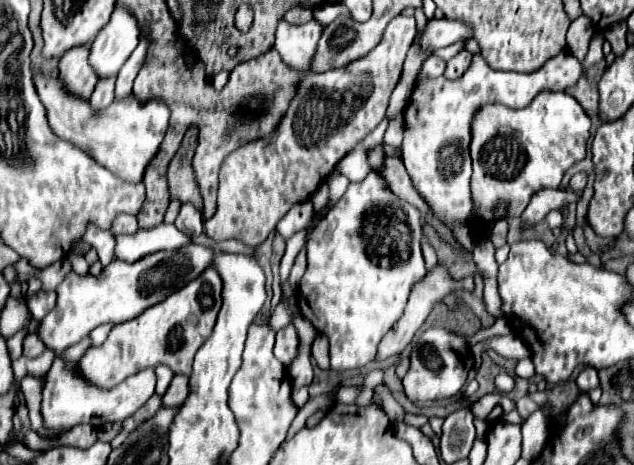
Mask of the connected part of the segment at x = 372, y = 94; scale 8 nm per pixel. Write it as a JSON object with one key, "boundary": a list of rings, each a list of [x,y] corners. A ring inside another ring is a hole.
{"boundary":[[[396,16],[388,24],[382,42],[368,56],[348,64],[346,68],[314,74],[308,72],[308,66],[320,34],[322,26],[318,22],[292,26],[280,20],[274,48],[288,66],[306,70],[306,76],[272,136],[254,140],[234,150],[222,162],[217,193],[218,210],[214,218],[206,220],[204,226],[208,238],[236,238],[246,246],[256,248],[294,204],[308,200],[320,188],[334,166],[382,122],[388,98],[400,78],[404,56],[414,42],[416,22],[412,16]]]}

